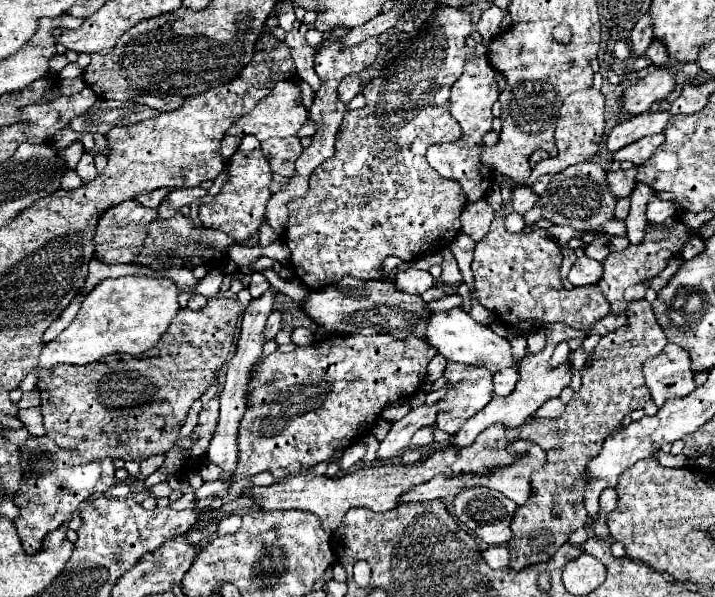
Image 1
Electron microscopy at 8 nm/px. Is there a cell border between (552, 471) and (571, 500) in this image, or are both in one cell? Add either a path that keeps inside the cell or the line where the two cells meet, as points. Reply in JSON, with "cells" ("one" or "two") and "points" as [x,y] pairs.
{"cells":"one","points":[[560,486]]}

